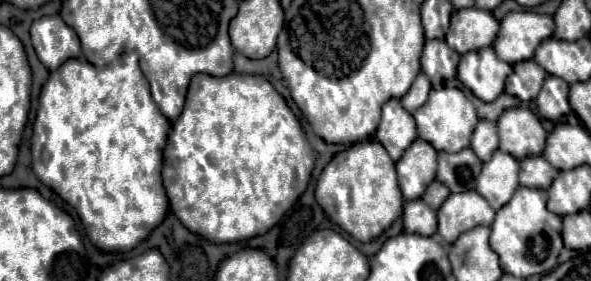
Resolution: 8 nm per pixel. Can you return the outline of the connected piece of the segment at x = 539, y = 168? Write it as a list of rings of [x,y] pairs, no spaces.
[[[529,156],[527,160],[519,161],[519,186],[547,190],[557,174],[559,170],[551,168],[543,156]]]

